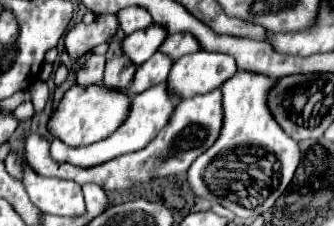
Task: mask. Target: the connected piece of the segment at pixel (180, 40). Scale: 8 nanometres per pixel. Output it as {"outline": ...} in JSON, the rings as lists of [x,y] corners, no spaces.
{"outline":[[[176,33],[176,37],[166,37],[158,51],[160,53],[166,53],[168,57],[172,57],[176,61],[176,59],[180,59],[184,55],[190,55],[190,53],[200,51],[200,45],[196,45],[196,41],[192,41],[192,37]]]}

